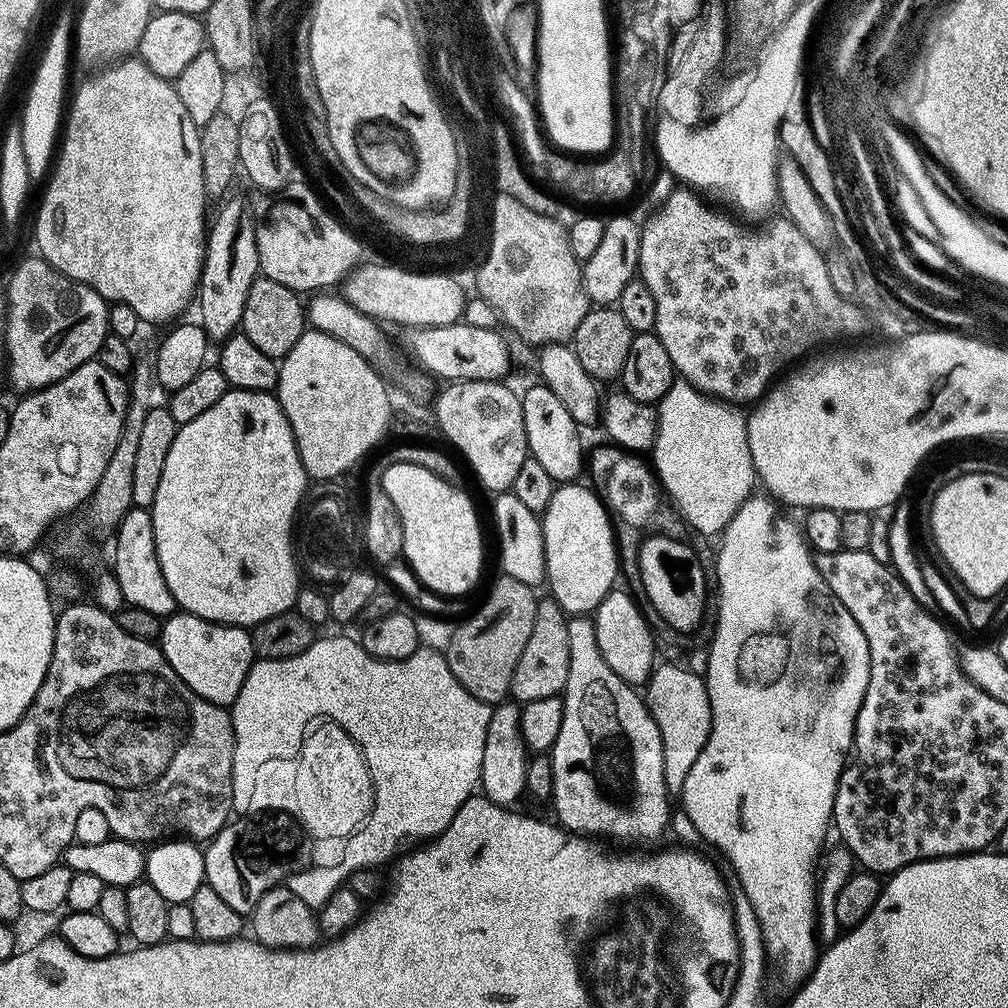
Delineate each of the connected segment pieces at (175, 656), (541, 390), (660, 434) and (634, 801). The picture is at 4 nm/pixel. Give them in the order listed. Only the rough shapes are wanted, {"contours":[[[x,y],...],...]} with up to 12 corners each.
{"contours":[[[177,611],[158,647],[202,698],[230,706],[254,663],[251,635]],[[543,382],[522,392],[530,456],[555,482],[586,468],[581,429]],[[683,378],[659,400],[654,471],[719,537],[758,484],[745,413]],[[568,620],[560,827],[648,844],[669,831],[663,740]]]}

